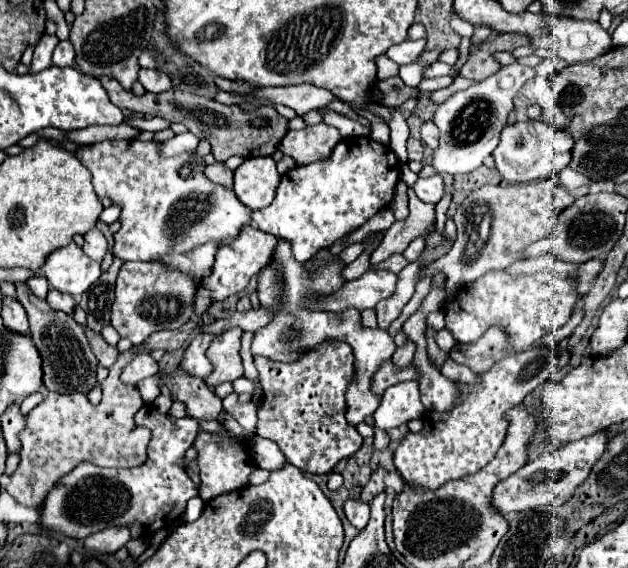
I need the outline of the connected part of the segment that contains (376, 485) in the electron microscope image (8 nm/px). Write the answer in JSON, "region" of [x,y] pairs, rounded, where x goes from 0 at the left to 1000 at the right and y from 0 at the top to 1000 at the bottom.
{"region":[[[602,824],[589,842],[589,847],[576,861],[575,880],[580,884],[588,884],[599,870],[611,864],[613,852],[611,842],[616,829],[610,824]]]}

